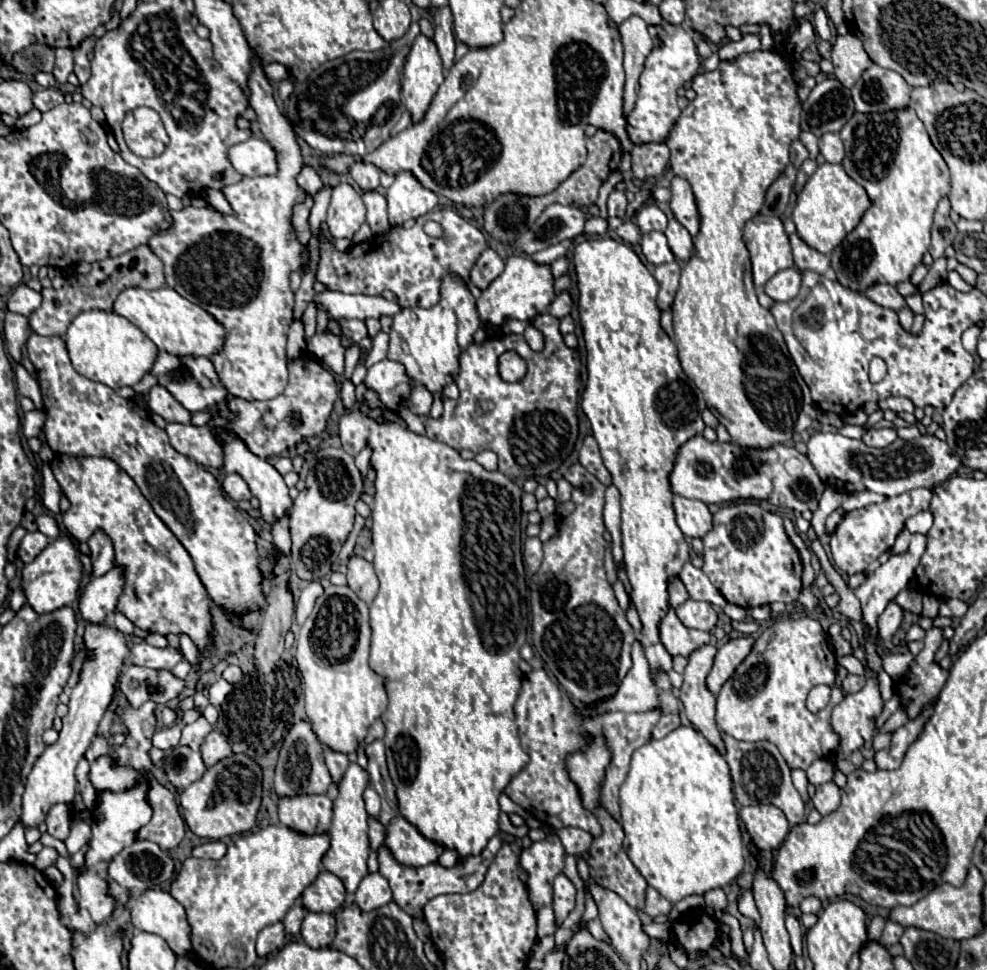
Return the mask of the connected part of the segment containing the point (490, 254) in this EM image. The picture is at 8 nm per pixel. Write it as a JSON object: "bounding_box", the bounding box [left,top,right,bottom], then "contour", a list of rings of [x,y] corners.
{"bounding_box":[470,249,504,289],"contour":[[[486,249],[474,263],[474,267],[470,271],[470,281],[478,289],[486,289],[502,271],[504,271],[504,261],[498,257],[496,251]]]}

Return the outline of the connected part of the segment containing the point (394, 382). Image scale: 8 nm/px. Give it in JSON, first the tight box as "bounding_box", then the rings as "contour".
{"bounding_box":[364,359,412,409],"contour":[[[384,359],[368,369],[368,375],[364,379],[366,387],[374,389],[380,395],[380,401],[390,409],[400,409],[408,405],[412,379],[408,377],[406,369],[398,361]]]}

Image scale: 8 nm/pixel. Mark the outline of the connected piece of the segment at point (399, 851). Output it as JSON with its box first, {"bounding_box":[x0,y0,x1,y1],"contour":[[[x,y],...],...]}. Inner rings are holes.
{"bounding_box":[384,815,444,867],"contour":[[[402,815],[392,819],[392,823],[386,827],[388,829],[388,839],[384,845],[388,845],[402,865],[410,867],[420,867],[438,861],[442,855],[444,847],[438,845],[436,841],[426,839],[412,823],[408,823]]]}

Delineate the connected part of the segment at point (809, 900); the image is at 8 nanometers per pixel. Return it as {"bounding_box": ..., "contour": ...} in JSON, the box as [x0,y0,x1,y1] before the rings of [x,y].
{"bounding_box":[800,897,822,913],"contour":[[[806,897],[802,903],[800,903],[800,911],[802,913],[820,913],[822,911],[822,903],[818,897]]]}

